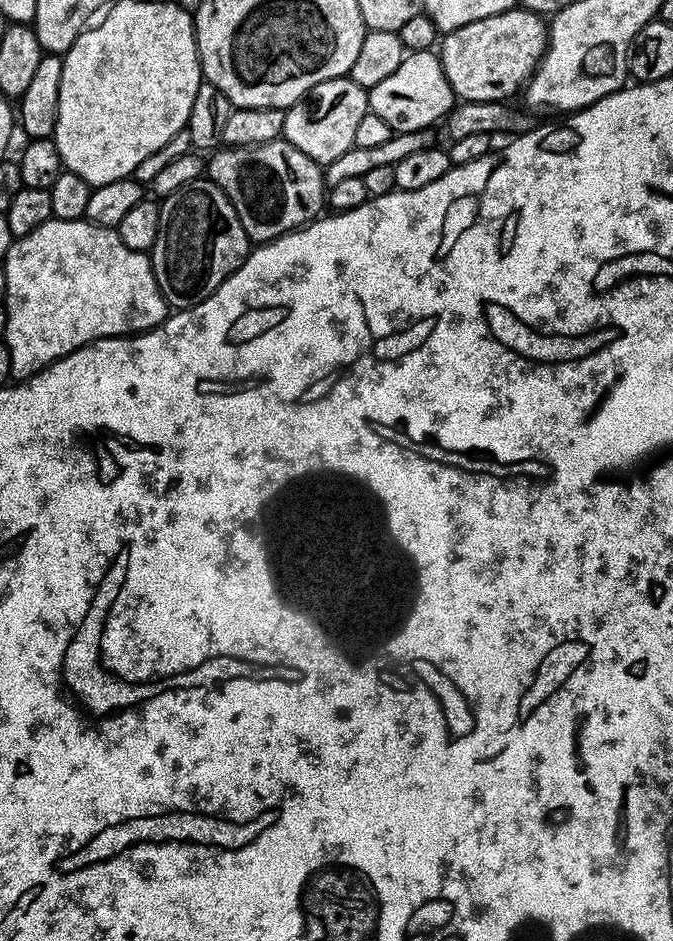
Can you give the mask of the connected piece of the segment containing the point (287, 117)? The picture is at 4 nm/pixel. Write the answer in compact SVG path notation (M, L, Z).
M339 76L314 86L297 104L285 111L282 136L289 144L302 150L302 154L321 166L327 166L354 147L358 122L362 122L369 110L368 92L348 76Z

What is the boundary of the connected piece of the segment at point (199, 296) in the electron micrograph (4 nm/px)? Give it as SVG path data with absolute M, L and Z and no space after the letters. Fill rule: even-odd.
M207 178L190 182L182 186L182 190L174 190L174 194L163 197L162 212L162 239L154 242L150 253L156 285L160 288L160 295L164 297L164 301L173 309L195 308L221 282L227 280L244 259L246 255L244 227L240 224L234 206L226 198L224 191L213 180Z

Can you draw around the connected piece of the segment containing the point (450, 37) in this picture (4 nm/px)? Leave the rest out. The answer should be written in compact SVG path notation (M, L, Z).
M517 6L447 33L439 41L438 55L453 93L464 102L507 101L516 91L517 95L548 49L548 30L540 20L537 13Z

